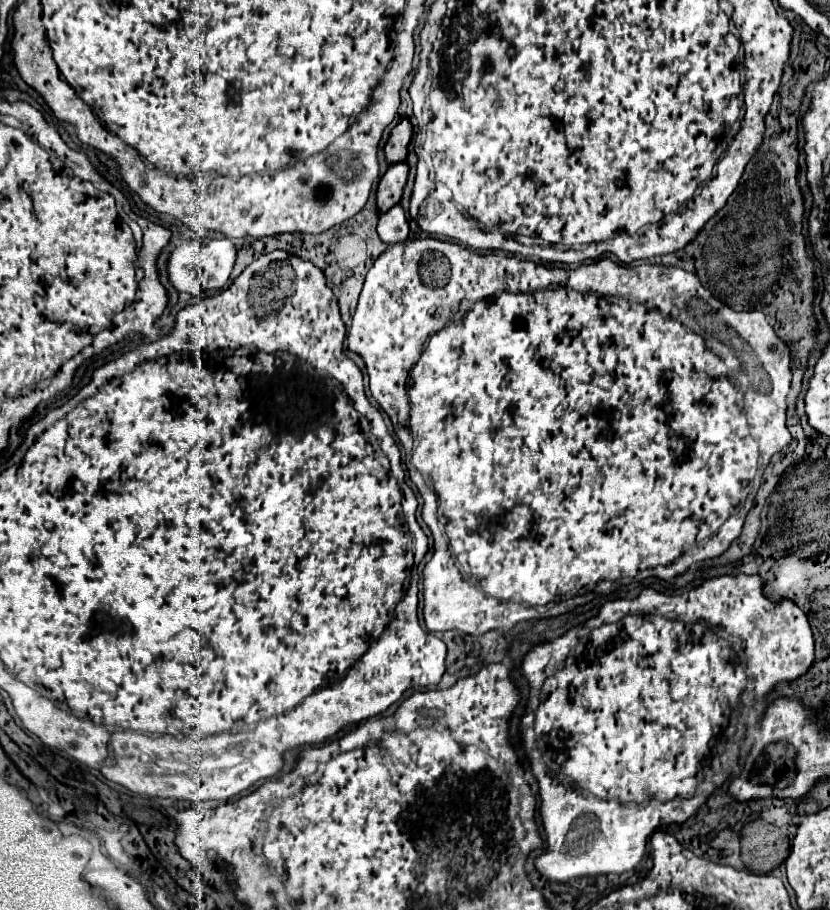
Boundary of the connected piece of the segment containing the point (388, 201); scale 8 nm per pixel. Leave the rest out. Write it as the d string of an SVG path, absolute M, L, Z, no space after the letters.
M406 164L390 166L386 170L386 174L380 178L378 190L376 190L376 206L378 206L380 214L388 212L392 206L396 206L400 202L406 178L408 178L408 166Z

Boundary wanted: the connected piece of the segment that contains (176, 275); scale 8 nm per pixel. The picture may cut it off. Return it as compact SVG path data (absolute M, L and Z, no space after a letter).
M222 238L222 240L188 240L170 252L170 258L166 262L168 280L178 290L178 294L188 294L188 296L198 298L204 292L220 290L226 286L230 272L234 268L234 260L236 260L236 248L228 238Z

